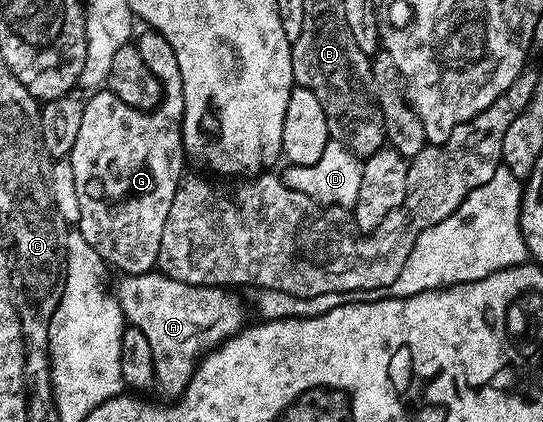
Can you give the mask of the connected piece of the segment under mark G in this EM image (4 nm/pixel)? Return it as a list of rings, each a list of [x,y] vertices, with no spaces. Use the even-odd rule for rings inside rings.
[[[144,31],[136,45],[139,54],[149,67],[150,74],[160,83],[160,104],[152,112],[134,110],[126,106],[122,98],[107,90],[93,91],[84,100],[82,127],[70,157],[74,170],[74,191],[78,194],[80,218],[78,230],[90,246],[103,258],[105,265],[121,268],[121,273],[136,276],[151,272],[157,267],[156,259],[162,242],[162,229],[166,227],[166,214],[170,214],[170,202],[180,189],[180,181],[185,175],[184,139],[184,95],[182,94],[182,70],[178,70],[178,54],[160,32]]]

